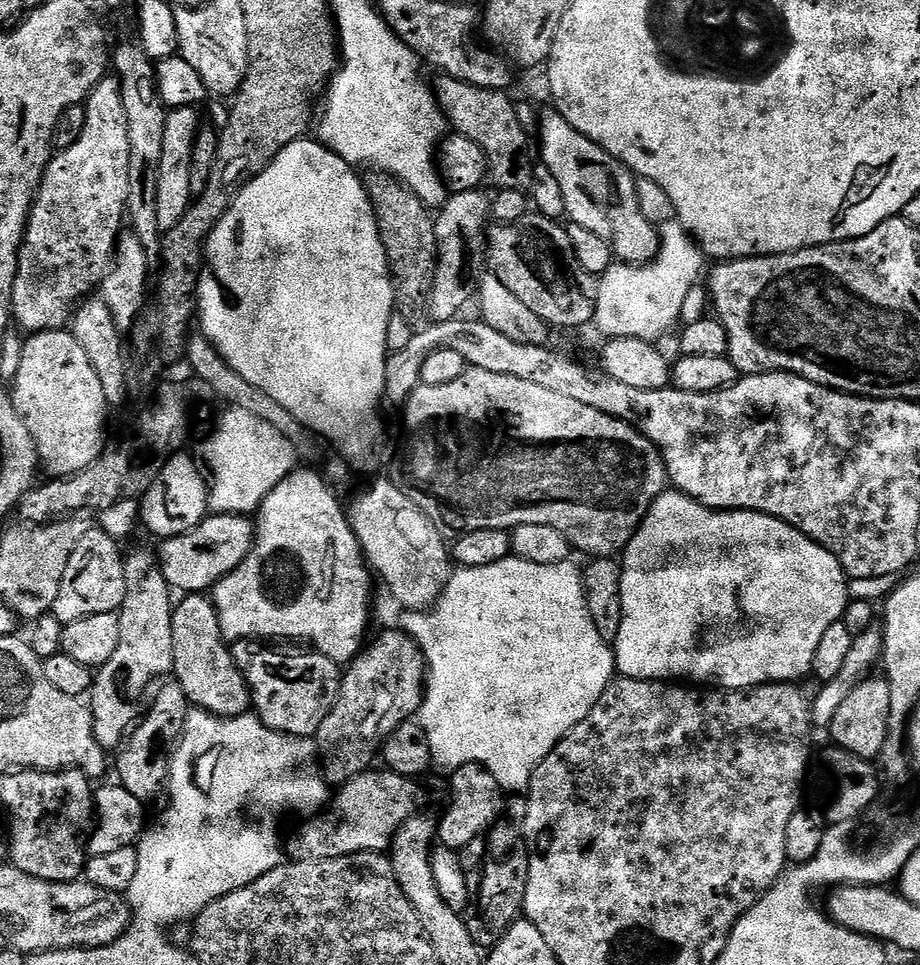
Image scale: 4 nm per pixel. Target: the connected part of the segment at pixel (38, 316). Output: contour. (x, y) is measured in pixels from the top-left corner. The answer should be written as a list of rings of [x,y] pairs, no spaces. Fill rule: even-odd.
[[[109,74],[98,82],[98,86],[88,95],[84,109],[86,110],[86,126],[82,129],[82,138],[78,138],[78,142],[74,142],[74,146],[59,149],[53,155],[52,161],[48,163],[48,168],[44,171],[44,177],[40,183],[40,189],[36,192],[36,201],[32,204],[32,212],[28,215],[24,241],[20,246],[18,274],[14,278],[14,290],[12,291],[12,318],[17,325],[20,323],[19,327],[28,334],[55,332],[63,329],[71,321],[78,305],[89,299],[99,289],[104,275],[108,273],[108,267],[112,264],[112,255],[116,252],[116,239],[120,237],[126,224],[128,195],[130,194],[130,130],[126,126],[126,109],[122,106],[120,83],[116,81],[115,75]]]

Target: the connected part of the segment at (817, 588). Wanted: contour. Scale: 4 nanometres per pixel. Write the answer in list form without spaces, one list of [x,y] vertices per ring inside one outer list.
[[[666,490],[652,503],[634,538],[630,538],[622,553],[622,630],[618,630],[618,638],[614,642],[617,673],[639,680],[673,680],[691,682],[696,686],[713,684],[720,690],[800,682],[803,676],[812,676],[814,650],[818,650],[822,634],[826,634],[826,629],[834,626],[834,622],[844,619],[844,611],[850,599],[848,584],[850,585],[850,577],[844,572],[838,558],[821,544],[811,540],[796,525],[767,516],[764,512],[707,508],[686,494]]]

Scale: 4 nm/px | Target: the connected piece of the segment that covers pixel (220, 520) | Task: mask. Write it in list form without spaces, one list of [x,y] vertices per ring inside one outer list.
[[[209,514],[197,528],[192,528],[181,536],[170,536],[159,541],[158,555],[160,569],[166,574],[166,582],[180,594],[204,594],[215,587],[215,584],[226,574],[233,572],[246,558],[254,543],[254,524],[247,515],[221,516]]]

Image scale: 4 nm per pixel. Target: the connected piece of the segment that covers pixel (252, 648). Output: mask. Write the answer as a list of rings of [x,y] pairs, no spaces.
[[[245,638],[231,645],[232,657],[238,670],[244,675],[248,693],[252,699],[251,711],[270,730],[287,736],[315,737],[316,731],[326,722],[330,710],[340,693],[341,665],[335,660],[326,658],[321,652],[304,650],[301,656],[287,656],[284,652],[275,652],[272,648],[263,648],[256,638]]]

